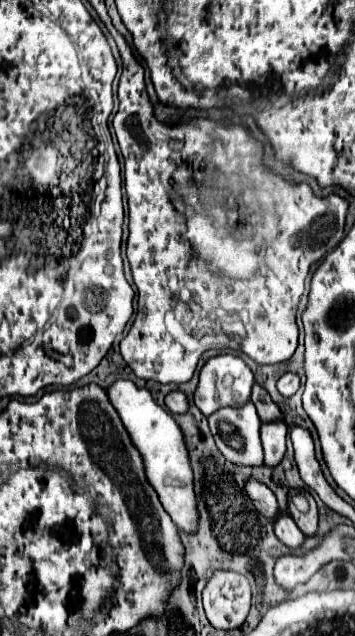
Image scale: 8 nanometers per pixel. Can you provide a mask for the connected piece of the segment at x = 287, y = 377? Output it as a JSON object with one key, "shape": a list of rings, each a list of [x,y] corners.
{"shape":[[[283,374],[277,382],[277,388],[279,388],[281,396],[291,398],[299,390],[299,376],[297,374]]]}

